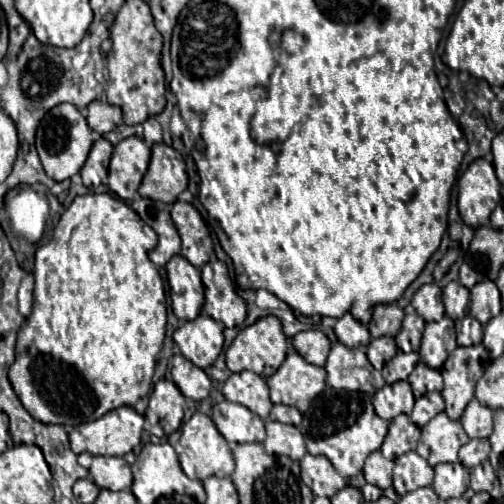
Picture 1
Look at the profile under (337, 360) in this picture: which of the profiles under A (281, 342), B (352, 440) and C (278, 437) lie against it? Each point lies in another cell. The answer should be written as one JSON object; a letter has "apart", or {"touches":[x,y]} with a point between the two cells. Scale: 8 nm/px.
{"A":"apart","B":{"touches":[348,390]},"C":"apart"}

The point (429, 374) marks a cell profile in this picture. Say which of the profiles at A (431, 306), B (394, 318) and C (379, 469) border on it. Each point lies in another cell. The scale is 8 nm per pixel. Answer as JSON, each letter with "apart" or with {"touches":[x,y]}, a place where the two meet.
{"A":"apart","B":"apart","C":"apart"}

